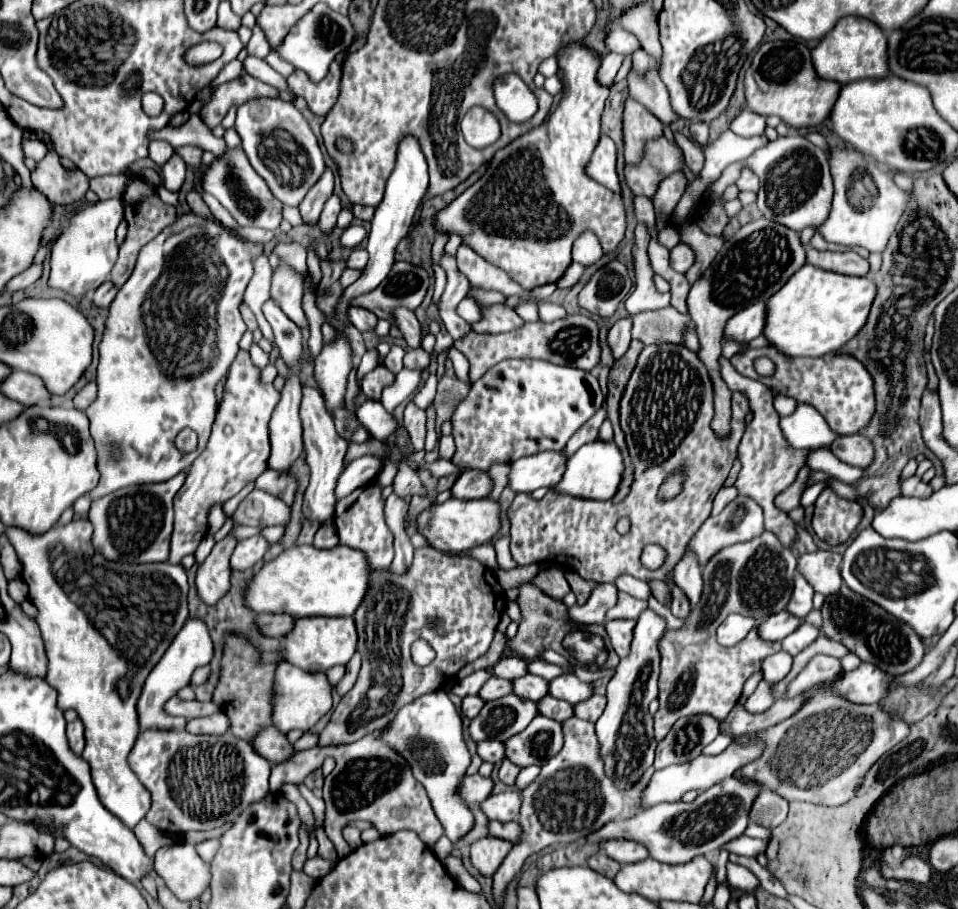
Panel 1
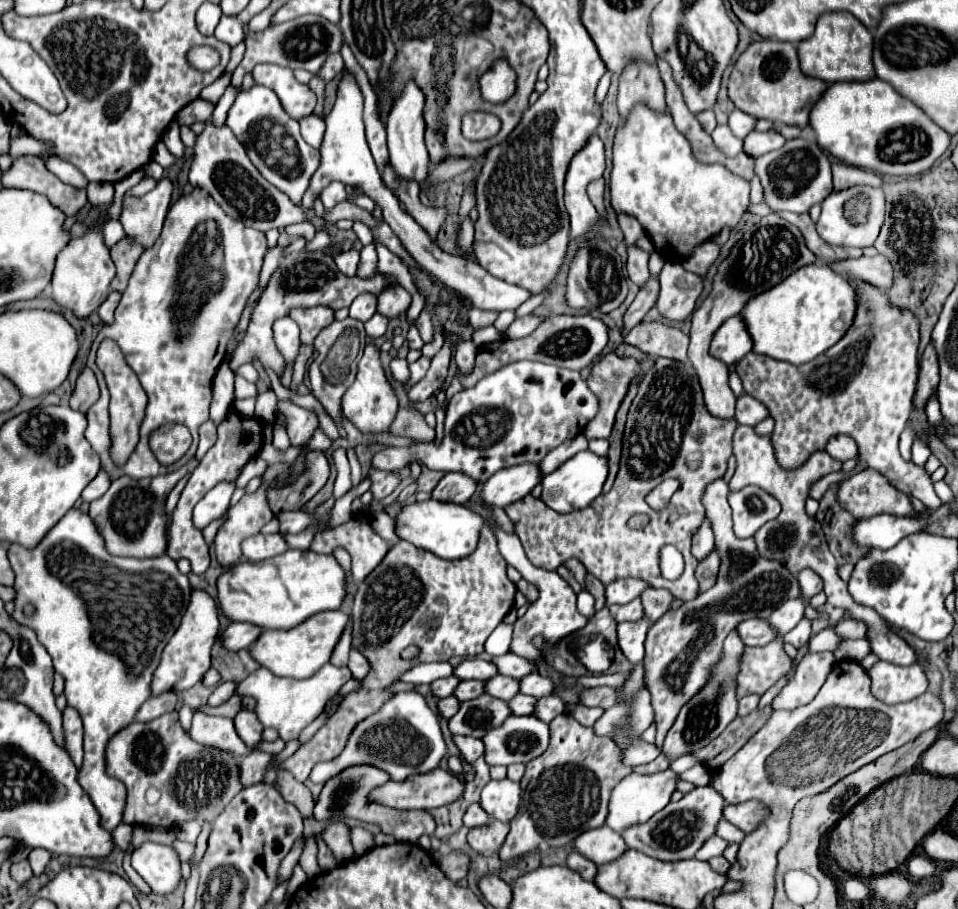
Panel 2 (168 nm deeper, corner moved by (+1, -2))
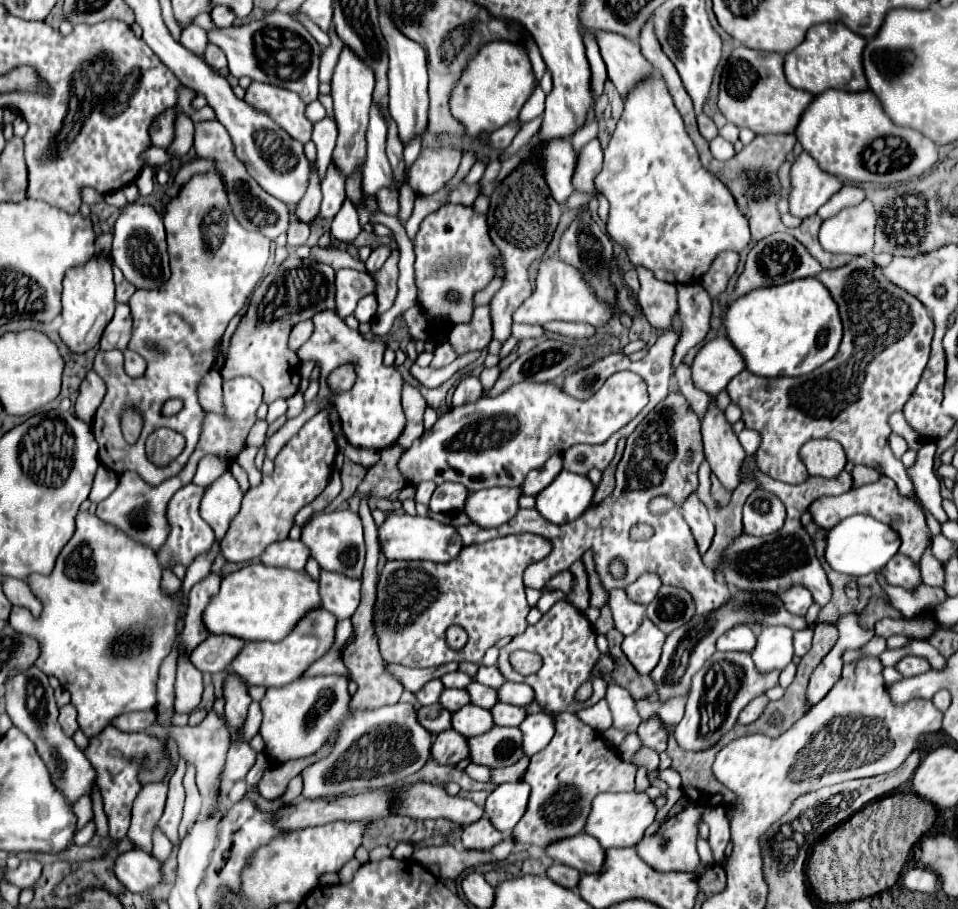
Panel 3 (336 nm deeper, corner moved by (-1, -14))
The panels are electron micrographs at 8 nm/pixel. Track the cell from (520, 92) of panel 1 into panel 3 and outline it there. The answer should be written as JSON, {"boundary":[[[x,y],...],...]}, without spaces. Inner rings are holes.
{"boundary":[[[506,41],[488,43],[472,59],[452,91],[452,115],[466,127],[470,137],[482,131],[496,131],[502,125],[518,119],[518,113],[536,85],[528,53]]]}

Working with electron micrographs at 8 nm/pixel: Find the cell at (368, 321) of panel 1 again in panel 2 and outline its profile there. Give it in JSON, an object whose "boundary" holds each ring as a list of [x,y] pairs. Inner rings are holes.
{"boundary":[[[362,293],[350,305],[350,317],[358,321],[368,321],[376,313],[376,297],[372,293]]]}

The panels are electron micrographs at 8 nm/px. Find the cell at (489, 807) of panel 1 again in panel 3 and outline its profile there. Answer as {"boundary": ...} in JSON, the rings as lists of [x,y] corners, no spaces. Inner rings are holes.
{"boundary":[[[516,781],[502,783],[488,795],[484,815],[498,831],[504,833],[504,837],[508,837],[510,831],[516,827],[516,823],[522,819],[528,803],[528,793],[530,793],[528,783]]]}

